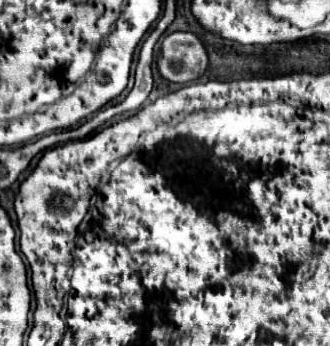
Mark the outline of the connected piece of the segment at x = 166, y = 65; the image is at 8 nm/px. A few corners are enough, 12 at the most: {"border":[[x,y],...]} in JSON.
{"border":[[170,33],[158,69],[164,79],[190,83],[208,69],[198,35]]}

